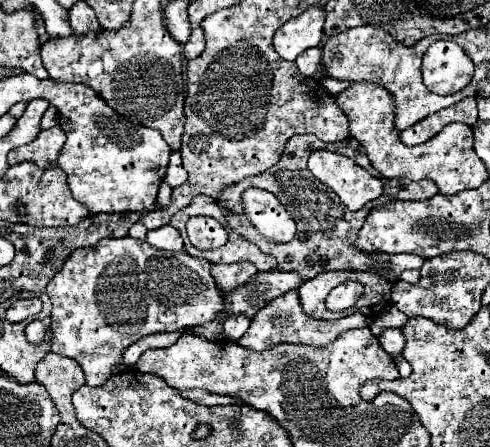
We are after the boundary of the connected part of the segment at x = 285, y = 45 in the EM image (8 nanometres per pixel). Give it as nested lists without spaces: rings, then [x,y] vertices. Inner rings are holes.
[[[309,6],[301,16],[285,22],[273,36],[273,46],[283,60],[293,62],[307,48],[319,46],[323,40],[325,8]]]

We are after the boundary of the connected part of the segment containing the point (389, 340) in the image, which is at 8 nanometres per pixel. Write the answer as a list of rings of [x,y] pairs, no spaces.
[[[391,328],[379,336],[379,344],[385,348],[385,352],[389,352],[393,358],[397,358],[397,356],[401,356],[401,352],[405,348],[405,336],[401,330]]]

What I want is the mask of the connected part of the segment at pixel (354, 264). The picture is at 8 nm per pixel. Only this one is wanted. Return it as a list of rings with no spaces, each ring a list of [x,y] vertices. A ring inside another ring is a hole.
[[[311,134],[293,136],[287,142],[287,148],[285,148],[279,164],[275,164],[275,168],[271,168],[263,176],[243,180],[243,182],[227,188],[227,192],[223,192],[223,200],[217,200],[217,204],[223,208],[223,214],[227,216],[227,222],[231,226],[231,230],[241,232],[243,238],[257,244],[265,254],[275,256],[279,270],[297,272],[303,280],[315,278],[319,272],[327,272],[327,270],[367,270],[367,272],[381,274],[383,268],[387,268],[389,256],[383,256],[383,254],[363,256],[361,252],[355,252],[355,248],[351,248],[351,240],[355,240],[355,236],[361,230],[367,214],[373,208],[383,206],[387,200],[427,200],[427,198],[439,194],[437,186],[433,184],[433,180],[421,180],[421,182],[387,180],[385,182],[385,192],[379,200],[373,200],[371,204],[365,204],[365,208],[361,208],[359,212],[351,212],[349,208],[345,208],[341,204],[339,196],[335,196],[335,192],[331,188],[327,188],[321,182],[315,182],[313,174],[307,170],[307,158],[311,154],[311,146],[325,146],[325,150],[331,150],[331,152],[337,152],[337,154],[347,154],[347,158],[357,158],[357,156],[365,154],[365,148],[353,138],[347,138],[347,140],[341,140],[341,142],[335,142],[335,144],[323,144],[319,138],[315,138]],[[253,186],[271,192],[285,208],[289,208],[293,212],[291,216],[297,222],[297,234],[291,242],[283,244],[283,242],[271,242],[271,240],[265,240],[265,238],[251,238],[249,236],[249,220],[245,220],[241,196],[247,188],[253,188]]]

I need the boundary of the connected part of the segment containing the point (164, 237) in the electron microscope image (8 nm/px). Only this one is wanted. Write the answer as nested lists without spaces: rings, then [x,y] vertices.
[[[171,224],[147,232],[147,242],[161,250],[183,250],[183,238]]]

